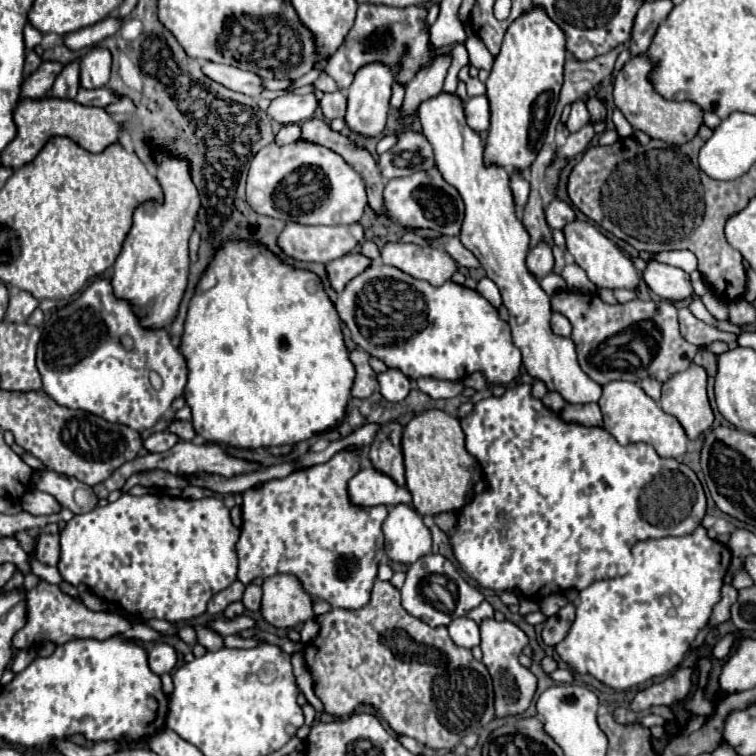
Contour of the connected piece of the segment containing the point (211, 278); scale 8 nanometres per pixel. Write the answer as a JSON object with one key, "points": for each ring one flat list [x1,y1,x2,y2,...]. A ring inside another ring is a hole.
{"points":[[229,245,209,265,189,303,181,353,189,369,183,397,193,413,193,429,205,441,237,449,295,445,337,427,345,417,355,367,343,343,337,309,315,273,281,263,269,249]]}

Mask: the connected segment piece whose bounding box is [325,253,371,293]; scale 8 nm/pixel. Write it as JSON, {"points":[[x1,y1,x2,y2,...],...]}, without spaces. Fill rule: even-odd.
{"points":[[349,253,349,255,343,255,331,263,325,265,327,269,327,279,329,279,329,285,341,293,345,289,345,285,357,277,359,273,363,273,367,267,371,265,371,261,367,257,363,257,361,253]]}

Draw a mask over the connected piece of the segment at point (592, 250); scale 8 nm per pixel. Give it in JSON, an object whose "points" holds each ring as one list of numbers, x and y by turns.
{"points":[[573,221,563,229,563,233,565,233,565,239,567,239,567,249,575,257,575,263,587,273,587,277,597,287,605,287,605,289,623,287,623,289,629,289,629,291,635,291,639,287,641,277,639,277,639,271,629,261,629,257,623,255,621,249,609,237,599,233,591,223]]}

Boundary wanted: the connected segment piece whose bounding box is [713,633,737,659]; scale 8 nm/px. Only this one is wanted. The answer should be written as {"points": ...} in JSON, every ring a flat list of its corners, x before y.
{"points":[[731,633,731,635,723,637,723,639,713,647,713,657,719,657,719,659,727,657,727,655,729,655,729,649,731,649,731,645,733,645,733,641,735,641,735,639,737,639,737,635,735,635,735,633]]}

